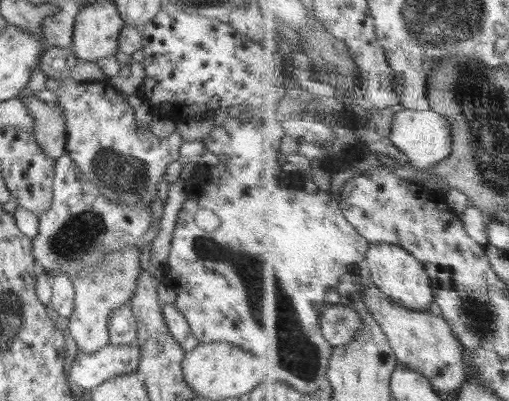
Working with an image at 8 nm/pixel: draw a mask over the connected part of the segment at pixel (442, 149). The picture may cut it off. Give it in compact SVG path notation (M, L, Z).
M406 108L398 112L391 125L390 138L408 155L408 162L420 169L432 169L445 161L454 148L453 127L450 119L434 110L414 110Z

